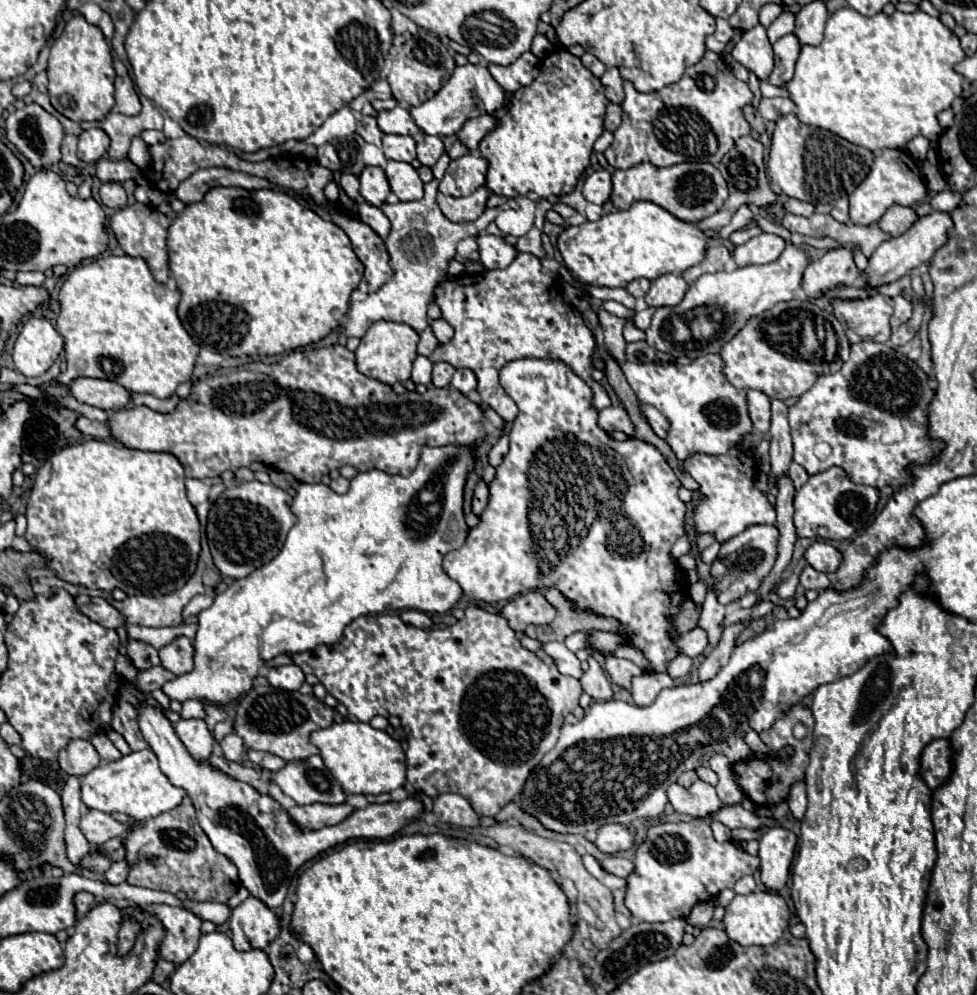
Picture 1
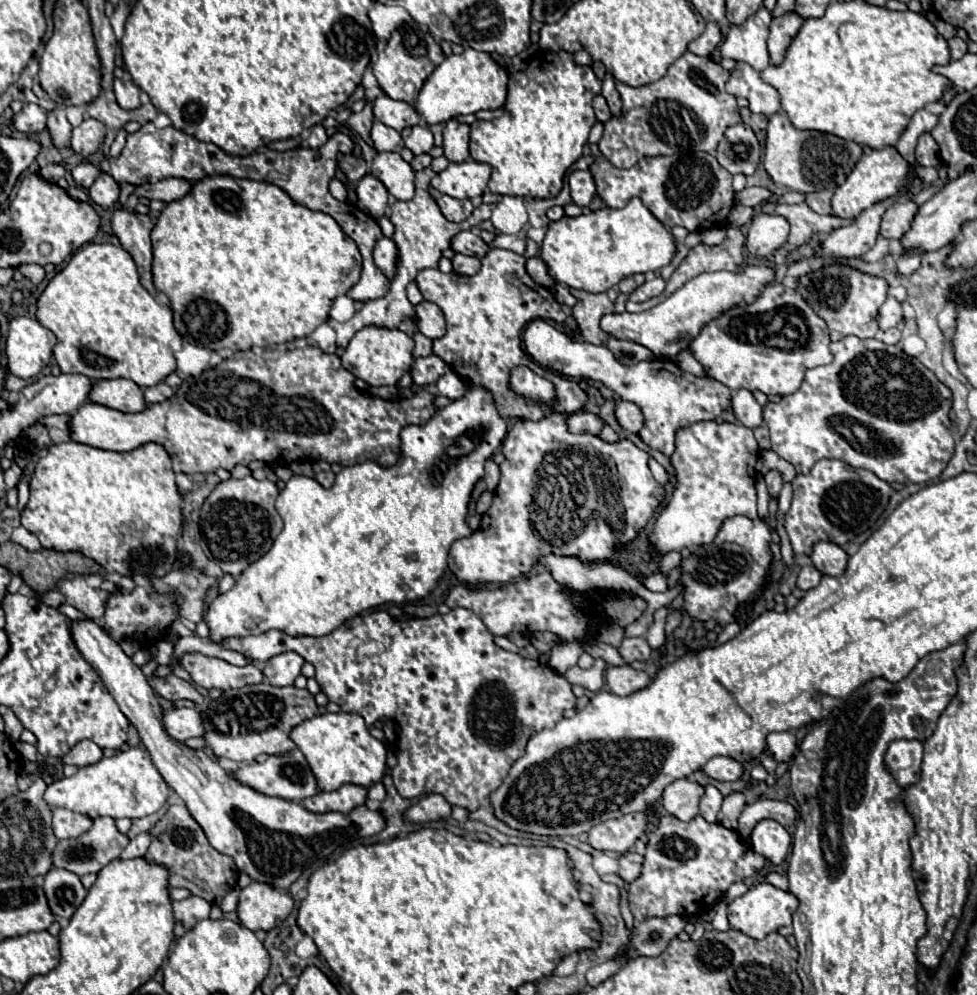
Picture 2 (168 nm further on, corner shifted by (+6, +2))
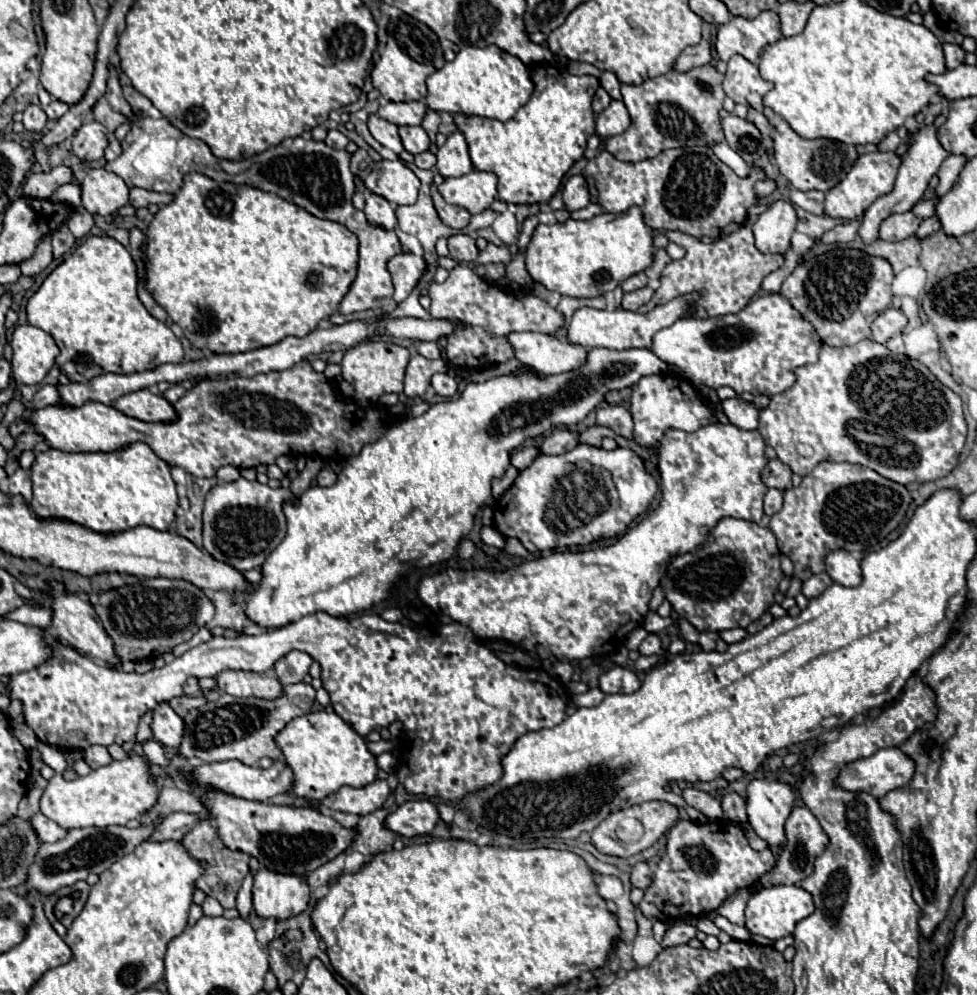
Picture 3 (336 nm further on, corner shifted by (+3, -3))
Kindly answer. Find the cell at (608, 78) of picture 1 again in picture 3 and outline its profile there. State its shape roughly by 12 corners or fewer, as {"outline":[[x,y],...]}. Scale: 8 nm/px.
{"outline":[[612,100],[596,120],[596,134],[610,138],[630,126],[622,100]]}

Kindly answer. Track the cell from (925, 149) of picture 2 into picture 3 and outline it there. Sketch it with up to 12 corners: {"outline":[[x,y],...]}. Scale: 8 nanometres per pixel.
{"outline":[[934,126],[920,128],[902,156],[894,190],[862,216],[858,238],[880,238],[884,218],[908,212],[938,172],[942,150]]}

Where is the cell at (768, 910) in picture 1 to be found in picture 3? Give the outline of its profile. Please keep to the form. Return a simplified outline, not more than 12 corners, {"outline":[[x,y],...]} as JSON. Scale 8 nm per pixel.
{"outline":[[768,886],[746,904],[746,930],[770,940],[814,912],[800,886]]}

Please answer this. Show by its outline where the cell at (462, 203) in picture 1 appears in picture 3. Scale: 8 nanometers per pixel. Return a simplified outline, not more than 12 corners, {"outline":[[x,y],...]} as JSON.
{"outline":[[432,188],[434,208],[440,220],[456,230],[470,222],[466,208],[448,204]]}

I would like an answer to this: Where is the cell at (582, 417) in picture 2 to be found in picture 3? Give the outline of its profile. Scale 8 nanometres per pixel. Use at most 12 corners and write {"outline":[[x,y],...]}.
{"outline":[[556,428],[544,438],[540,450],[564,454],[578,446],[576,430]]}

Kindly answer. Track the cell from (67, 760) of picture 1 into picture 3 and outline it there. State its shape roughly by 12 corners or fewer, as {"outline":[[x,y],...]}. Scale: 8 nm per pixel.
{"outline":[[90,746],[84,762],[100,768],[112,762],[104,746]]}

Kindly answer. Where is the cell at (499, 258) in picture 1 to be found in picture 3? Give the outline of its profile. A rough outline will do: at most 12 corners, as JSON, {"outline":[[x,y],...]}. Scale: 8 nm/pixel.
{"outline":[[466,234],[448,238],[450,258],[474,262],[480,254],[476,240]]}

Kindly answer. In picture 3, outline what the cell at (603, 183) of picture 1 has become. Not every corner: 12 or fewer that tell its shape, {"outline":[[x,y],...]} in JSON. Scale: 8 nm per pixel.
{"outline":[[582,174],[570,176],[562,196],[566,210],[590,204],[590,192]]}

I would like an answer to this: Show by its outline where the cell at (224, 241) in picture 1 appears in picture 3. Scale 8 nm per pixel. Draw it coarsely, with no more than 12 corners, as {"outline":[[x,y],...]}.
{"outline":[[190,172],[146,288],[214,354],[310,334],[358,238]]}

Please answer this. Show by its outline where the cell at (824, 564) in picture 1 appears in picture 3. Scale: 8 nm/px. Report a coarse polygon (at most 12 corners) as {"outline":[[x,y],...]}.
{"outline":[[846,550],[824,560],[828,576],[842,586],[862,582],[860,562]]}

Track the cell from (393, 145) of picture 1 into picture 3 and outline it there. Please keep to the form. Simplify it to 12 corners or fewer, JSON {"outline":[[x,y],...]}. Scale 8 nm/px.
{"outline":[[368,118],[368,128],[382,146],[400,154],[404,150],[398,126]]}

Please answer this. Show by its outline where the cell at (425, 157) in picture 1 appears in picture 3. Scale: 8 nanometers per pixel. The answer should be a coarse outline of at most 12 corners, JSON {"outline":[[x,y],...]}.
{"outline":[[400,126],[400,138],[410,154],[430,148],[420,126]]}

